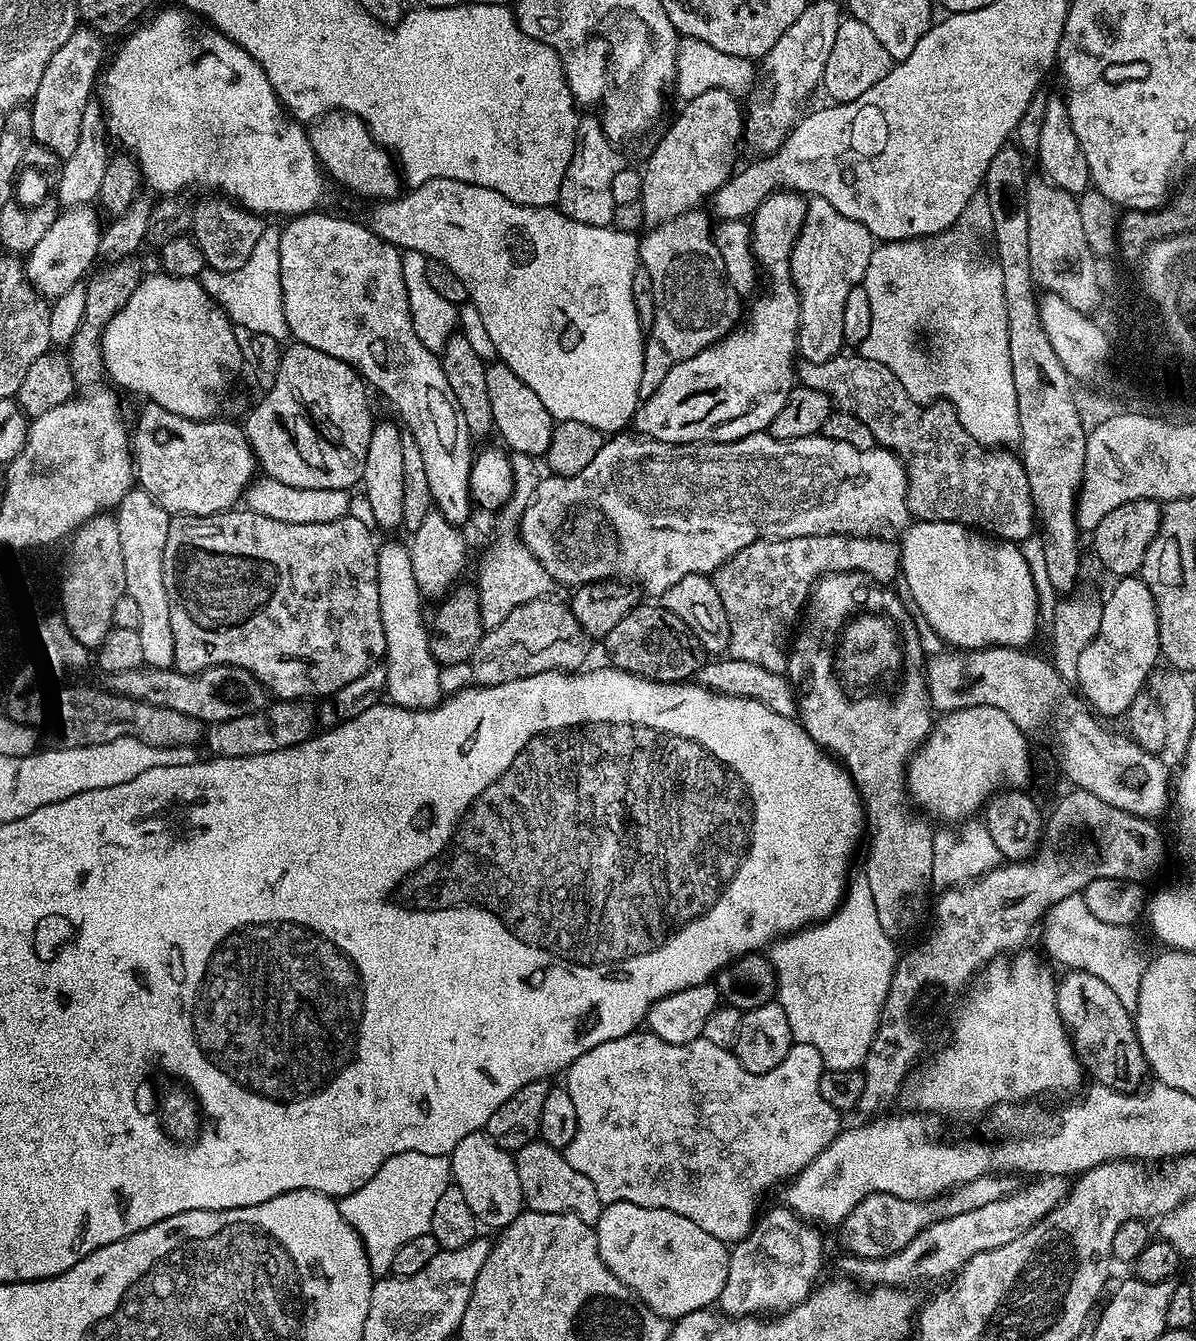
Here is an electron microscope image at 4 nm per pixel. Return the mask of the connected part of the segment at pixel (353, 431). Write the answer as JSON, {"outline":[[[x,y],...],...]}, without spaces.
{"outline":[[[292,342],[281,351],[280,369],[277,374],[277,381],[274,382],[272,389],[265,391],[252,408],[252,413],[248,416],[248,421],[243,421],[242,427],[248,435],[248,441],[252,447],[252,453],[256,455],[256,463],[262,469],[263,475],[274,478],[278,482],[286,482],[286,486],[302,486],[306,490],[338,490],[339,488],[355,489],[364,479],[366,470],[366,450],[370,450],[370,434],[374,417],[372,417],[372,408],[368,405],[369,385],[363,376],[356,371],[352,365],[344,360],[334,358],[330,354],[322,354],[322,350],[314,350],[314,346],[306,346],[299,342]]]}

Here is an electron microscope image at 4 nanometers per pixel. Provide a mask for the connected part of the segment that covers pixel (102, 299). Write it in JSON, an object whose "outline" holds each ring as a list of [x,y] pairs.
{"outline":[[[132,258],[111,261],[104,266],[108,268],[102,269],[100,273],[97,271],[87,281],[89,284],[88,293],[84,296],[84,313],[81,314],[80,325],[77,326],[76,333],[72,336],[72,345],[66,348],[70,370],[74,374],[77,389],[91,390],[105,379],[100,339],[110,318],[114,318],[114,314],[118,314],[118,310],[122,310],[122,306],[126,306],[126,302],[130,300],[130,294],[134,294],[134,290],[141,282],[142,271],[140,272],[139,266],[134,261],[136,260]]]}

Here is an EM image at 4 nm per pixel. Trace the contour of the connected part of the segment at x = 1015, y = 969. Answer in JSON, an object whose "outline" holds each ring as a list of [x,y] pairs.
{"outline":[[[1020,950],[1011,957],[1012,960],[1007,964],[1007,959],[997,958],[983,969],[984,988],[976,988],[960,1004],[960,1009],[956,1012],[956,1017],[952,1020],[952,1041],[921,1070],[920,1076],[916,1074],[909,1075],[903,1089],[903,1099],[908,1099],[909,1109],[915,1110],[920,1114],[931,1114],[933,1117],[953,1116],[956,1120],[972,1120],[975,1116],[980,1116],[983,1112],[988,1112],[991,1108],[996,1108],[999,1104],[1016,1104],[1019,1100],[1032,1100],[1035,1096],[1044,1096],[1047,1092],[1072,1092],[1076,1087],[1081,1087],[1080,1079],[1085,1079],[1086,1073],[1080,1067],[1080,1059],[1076,1057],[1076,1051],[1072,1045],[1072,1040],[1068,1037],[1066,1026],[1058,1014],[1056,1005],[1056,985],[1057,977],[1052,977],[1052,972],[1029,950]]]}

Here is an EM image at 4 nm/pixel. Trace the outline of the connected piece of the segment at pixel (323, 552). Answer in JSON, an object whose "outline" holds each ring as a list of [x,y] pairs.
{"outline":[[[247,510],[216,512],[212,516],[173,515],[164,551],[164,581],[170,602],[170,628],[174,630],[176,650],[175,667],[181,672],[201,672],[219,664],[238,666],[250,670],[273,697],[282,700],[311,701],[311,696],[332,698],[342,686],[350,686],[354,678],[362,678],[366,670],[377,667],[385,659],[386,635],[382,628],[378,598],[378,544],[372,541],[373,529],[363,524],[355,514],[338,518],[334,522],[278,522]]]}

